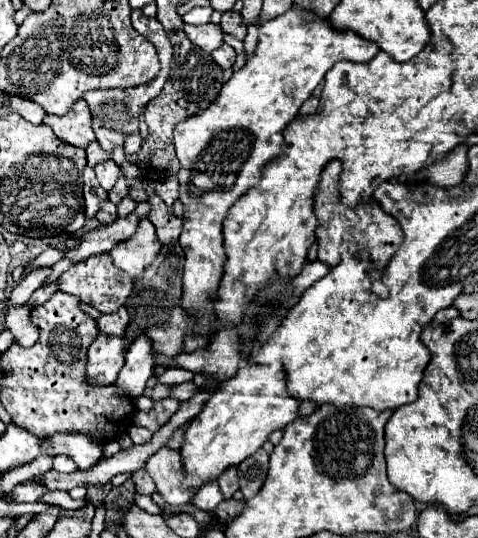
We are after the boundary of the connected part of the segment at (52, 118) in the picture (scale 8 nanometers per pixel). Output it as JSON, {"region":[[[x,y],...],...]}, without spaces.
{"region":[[[83,99],[75,101],[75,105],[61,117],[47,113],[43,123],[47,123],[53,133],[69,145],[87,147],[87,143],[95,141],[95,133],[91,129],[91,113]]]}

